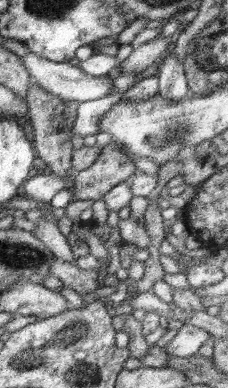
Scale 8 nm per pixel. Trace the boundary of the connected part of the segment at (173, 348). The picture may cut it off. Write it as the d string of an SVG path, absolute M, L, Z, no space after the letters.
M183 324L164 350L169 357L190 358L199 354L200 348L209 341L209 338L209 332L189 324Z

